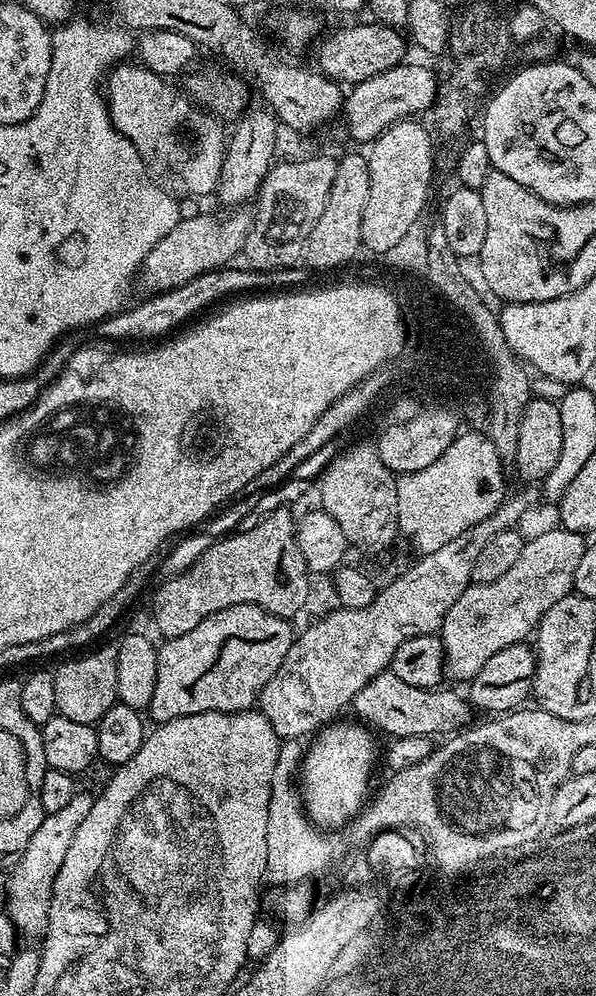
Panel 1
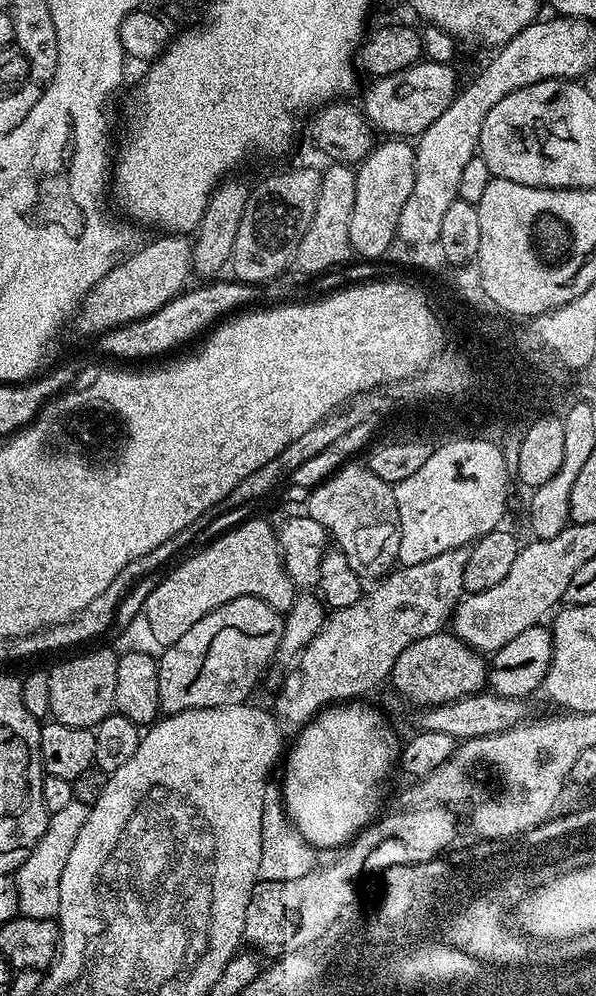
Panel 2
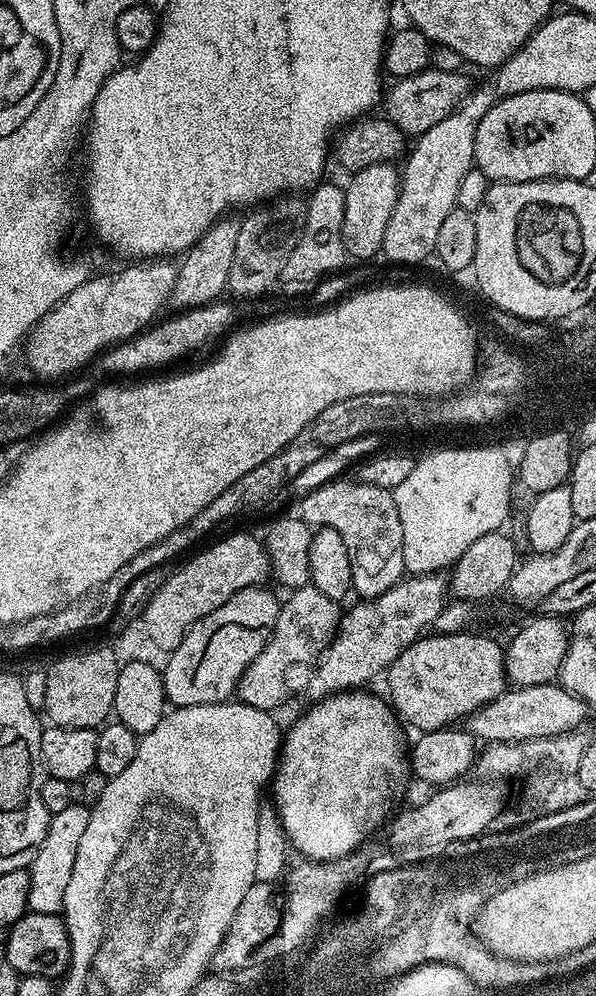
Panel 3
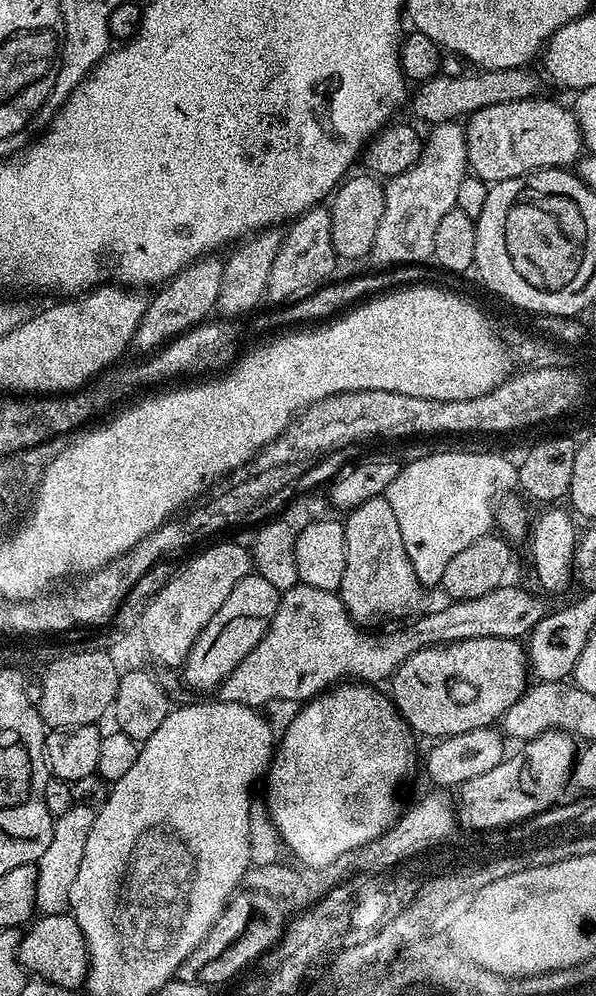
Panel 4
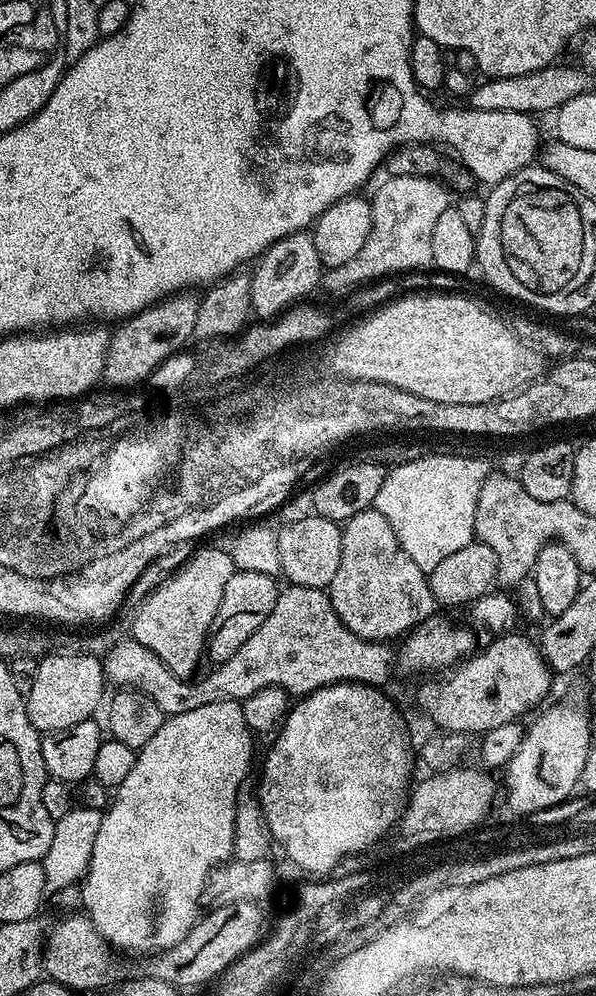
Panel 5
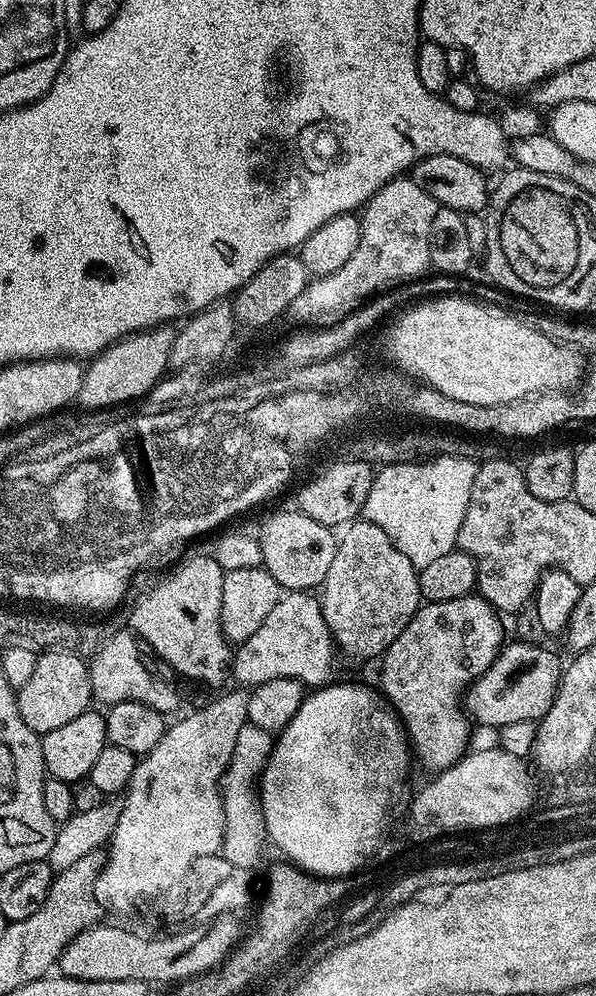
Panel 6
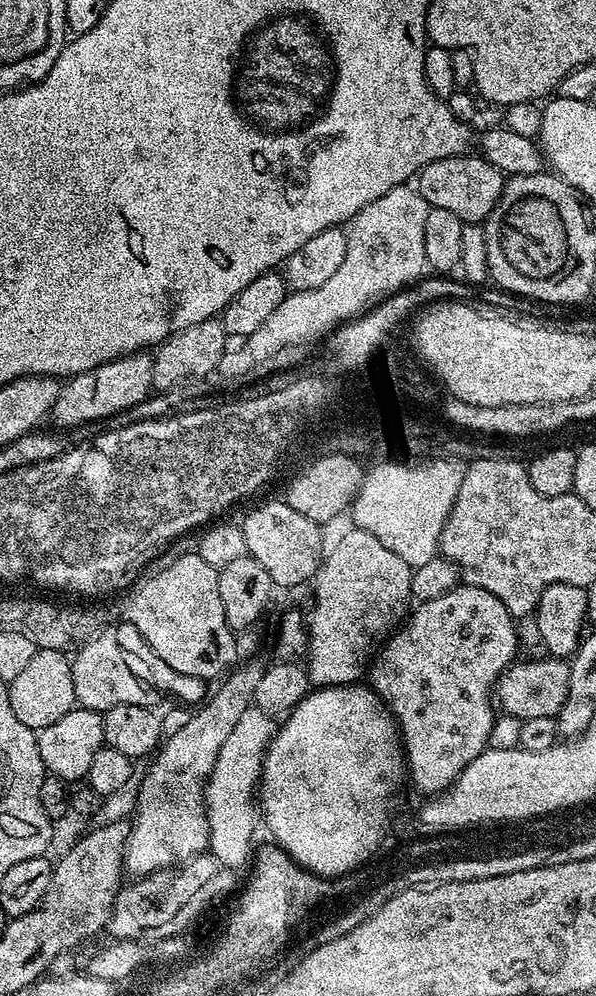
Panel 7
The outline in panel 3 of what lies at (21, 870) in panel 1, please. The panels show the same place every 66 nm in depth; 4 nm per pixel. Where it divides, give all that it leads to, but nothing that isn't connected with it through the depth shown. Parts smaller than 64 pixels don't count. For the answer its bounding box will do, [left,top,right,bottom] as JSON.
[28,802,90,914]

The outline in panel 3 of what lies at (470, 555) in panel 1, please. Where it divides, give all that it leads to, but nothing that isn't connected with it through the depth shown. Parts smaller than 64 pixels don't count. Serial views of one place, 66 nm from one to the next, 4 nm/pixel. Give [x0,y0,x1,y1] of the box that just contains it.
[306,575,450,702]

